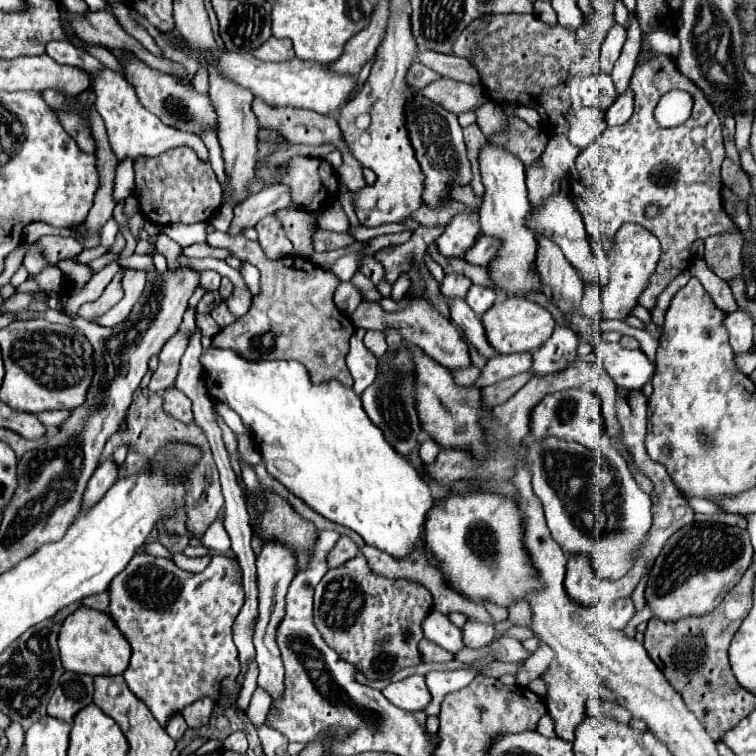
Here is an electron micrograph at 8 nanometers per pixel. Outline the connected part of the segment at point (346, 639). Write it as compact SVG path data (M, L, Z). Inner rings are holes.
M362 555L336 569L328 569L316 585L314 595L314 623L324 641L368 679L386 679L398 669L422 663L416 645L424 637L420 623L430 611L432 595L424 585L378 577L370 571ZM348 595L363 595L364 599L356 611L352 605L352 613L348 613Z

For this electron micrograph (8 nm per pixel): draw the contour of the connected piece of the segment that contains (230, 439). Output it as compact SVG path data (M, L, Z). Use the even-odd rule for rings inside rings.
M214 411L214 419L216 419L216 423L222 427L222 439L224 439L224 445L226 445L226 449L230 449L230 453L236 453L234 449L236 449L236 437L234 437L234 433L228 429L228 425L222 421L222 417Z

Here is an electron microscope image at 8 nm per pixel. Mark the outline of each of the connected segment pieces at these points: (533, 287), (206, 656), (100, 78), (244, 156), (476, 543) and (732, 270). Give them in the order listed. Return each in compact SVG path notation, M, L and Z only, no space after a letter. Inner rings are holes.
M492 141L480 147L478 163L480 163L480 173L482 173L482 183L484 183L484 195L482 195L482 207L480 207L482 233L502 239L502 247L498 255L488 265L494 283L512 293L542 291L548 295L546 287L540 285L540 277L528 271L536 257L538 247L536 247L536 237L524 223L524 219L530 213L530 201L528 201L528 191L524 183L524 163L514 153L510 153L506 147L492 143Z
M136 553L128 567L118 573L110 587L108 615L116 621L122 635L132 645L132 659L124 671L124 681L128 689L146 703L152 717L164 727L172 713L182 711L184 705L209 697L220 701L224 695L236 693L240 697L242 685L238 683L240 661L236 645L232 643L232 623L244 605L244 587L240 579L240 565L236 557L214 555L210 565L202 573L190 573L178 569L172 559L152 557L146 553Z
M50 41L46 45L46 53L60 65L74 65L74 67L82 67L86 71L92 73L92 85L91 90L96 95L96 111L98 115L104 119L104 125L106 125L106 131L108 131L108 141L112 145L112 151L118 159L118 163L122 159L138 159L138 157L154 157L154 155L160 155L172 147L178 147L178 145L188 145L196 151L196 155L200 159L208 159L208 151L202 143L202 139L196 135L190 135L190 133L184 133L184 131L176 131L176 127L168 127L164 125L156 115L152 115L150 111L146 111L138 99L136 99L136 91L134 87L120 75L120 73L114 73L107 67L104 67L96 57L92 57L90 53L74 47L72 43L68 41Z
M210 67L210 99L216 107L218 115L218 139L222 145L222 157L226 163L226 173L230 175L230 185L234 189L236 201L244 201L248 197L246 183L254 177L254 155L258 151L256 137L258 137L258 121L252 113L252 93L242 89L240 85L222 79L214 67Z
M484 491L468 495L450 493L428 513L424 541L450 587L468 597L508 607L510 601L524 599L528 591L540 587L540 579L536 579L536 571L524 553L520 529L522 513L512 499Z
M740 233L712 235L704 240L704 261L724 281L740 275L742 271L740 251L742 251Z

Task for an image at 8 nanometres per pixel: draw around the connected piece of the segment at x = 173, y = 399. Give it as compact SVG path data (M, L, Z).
M168 387L162 393L162 401L164 401L164 405L162 405L164 411L168 415L172 415L174 419L184 421L184 423L188 423L188 421L194 419L192 409L190 409L190 399L184 393L180 393L176 387Z

